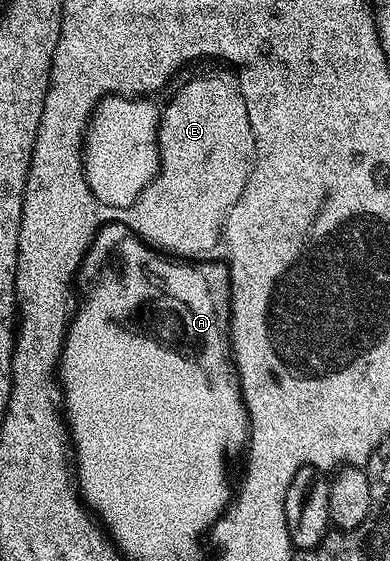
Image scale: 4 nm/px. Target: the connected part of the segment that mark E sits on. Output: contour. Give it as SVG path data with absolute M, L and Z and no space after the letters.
M198 75L190 79L170 99L167 107L161 108L161 119L158 131L159 167L154 179L136 197L129 208L116 208L112 211L112 219L115 223L123 223L128 230L133 231L143 243L157 249L162 253L169 253L174 257L206 257L214 246L219 246L224 235L226 218L228 213L236 205L240 193L244 193L244 185L248 185L248 177L254 168L254 138L252 137L252 125L248 121L248 109L244 105L244 97L239 93L237 86L226 83L213 83L206 75Z

